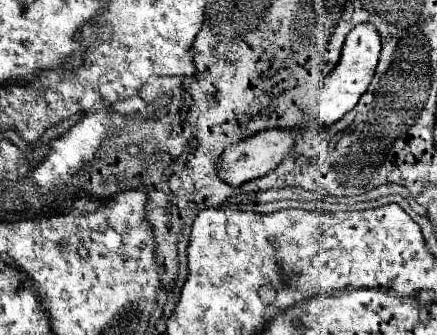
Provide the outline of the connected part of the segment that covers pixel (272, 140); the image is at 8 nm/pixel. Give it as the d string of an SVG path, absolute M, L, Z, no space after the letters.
M269 129L269 131L261 131L249 139L243 139L243 141L229 145L227 147L227 163L221 161L217 167L219 179L231 187L241 187L247 181L253 181L257 177L271 173L279 165L279 161L289 153L289 149L293 147L293 139L295 139L295 131Z

